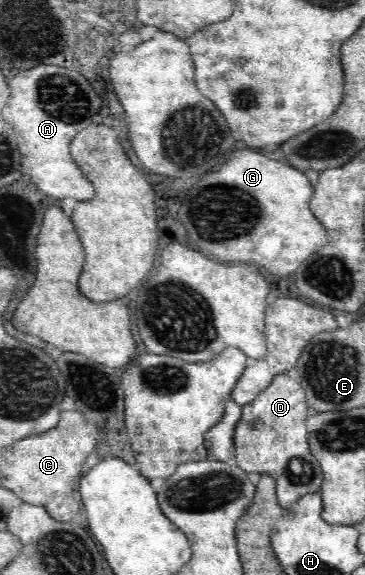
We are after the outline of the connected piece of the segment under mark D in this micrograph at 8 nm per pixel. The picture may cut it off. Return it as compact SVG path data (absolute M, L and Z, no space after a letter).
M286 373L277 374L274 380L252 402L243 405L238 422L234 425L232 440L234 443L235 462L244 471L269 474L276 481L276 496L279 505L289 509L301 496L320 493L323 483L323 472L320 463L310 452L308 444L307 400L304 398L299 378L291 378Z

